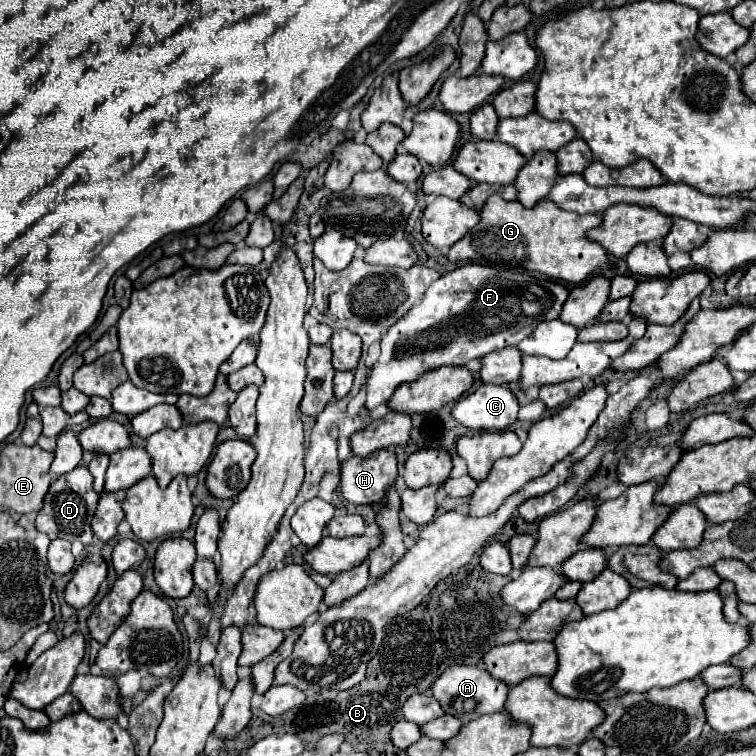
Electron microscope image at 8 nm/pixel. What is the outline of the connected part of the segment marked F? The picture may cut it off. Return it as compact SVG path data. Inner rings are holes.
M470 263L442 275L438 281L434 281L432 287L428 287L424 299L418 305L414 305L402 319L398 319L382 337L380 357L374 363L372 373L368 377L364 409L374 411L378 405L388 403L398 385L416 381L426 371L434 371L442 365L464 365L470 359L484 357L508 345L518 345L524 337L528 337L534 331L534 327L540 321L550 321L560 315L562 305L568 299L566 293L568 287L558 281L552 281L550 277L536 275L536 273L532 275L532 273L500 271L478 263Z

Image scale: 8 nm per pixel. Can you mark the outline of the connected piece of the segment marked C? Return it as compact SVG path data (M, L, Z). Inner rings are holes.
M480 385L454 405L452 415L476 431L500 431L516 423L518 411L518 399L508 385Z

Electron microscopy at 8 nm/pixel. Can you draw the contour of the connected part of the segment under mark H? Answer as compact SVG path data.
M378 449L368 457L356 457L342 461L342 495L356 503L380 503L384 499L384 491L396 481L396 457L390 449Z

